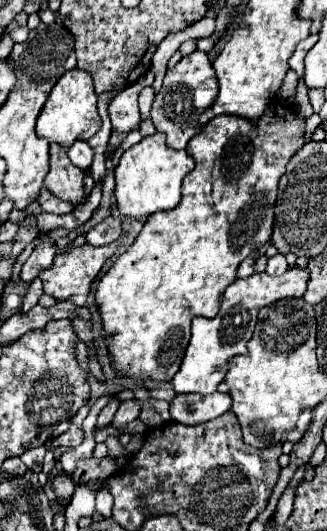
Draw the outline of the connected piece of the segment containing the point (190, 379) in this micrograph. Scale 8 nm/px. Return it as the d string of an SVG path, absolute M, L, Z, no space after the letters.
M288 268L282 276L270 276L266 272L254 272L252 276L244 280L234 280L232 286L224 292L220 312L214 318L196 316L192 320L192 338L186 348L186 356L182 360L180 370L170 380L174 392L178 394L212 394L216 392L218 384L224 380L226 364L232 356L244 354L246 344L252 338L252 332L256 328L256 316L262 306L272 304L274 300L284 298L302 298L308 284L308 270L306 268Z

